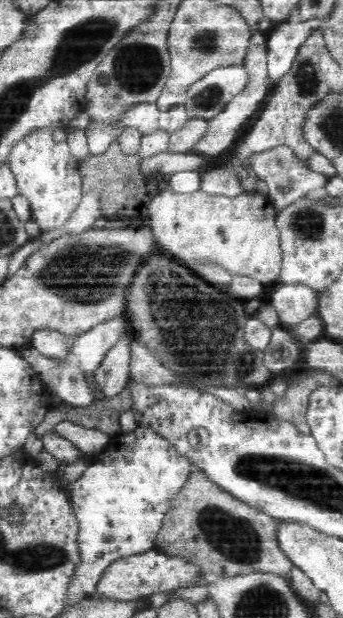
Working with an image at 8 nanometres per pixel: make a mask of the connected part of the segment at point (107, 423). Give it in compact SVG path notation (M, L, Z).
M126 388L116 400L107 405L95 405L92 402L89 406L81 407L65 402L59 408L52 408L47 412L35 433L42 438L49 430L53 430L56 424L67 421L89 430L114 436L120 432L119 416L127 410L130 410L130 402L129 397L126 396Z

